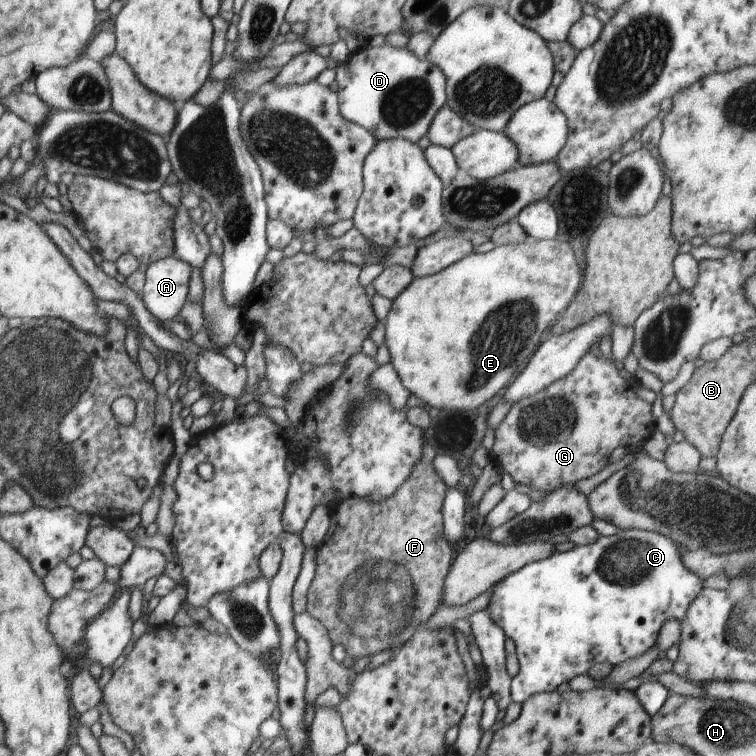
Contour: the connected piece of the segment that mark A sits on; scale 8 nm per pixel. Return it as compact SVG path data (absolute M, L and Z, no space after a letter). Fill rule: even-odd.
M173 255L151 262L145 273L142 295L150 314L161 321L179 319L189 294L190 264Z

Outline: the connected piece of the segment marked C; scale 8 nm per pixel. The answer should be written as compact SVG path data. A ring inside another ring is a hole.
M619 529L613 536L602 536L594 542L594 544L587 544L586 546L576 545L576 548L565 552L559 552L545 558L527 564L524 568L510 573L504 579L501 579L496 586L494 586L492 598L490 598L490 604L486 608L486 612L490 614L490 618L496 622L496 626L500 626L504 631L505 637L514 640L516 645L517 657L519 660L519 671L516 676L511 678L511 690L510 696L512 702L518 702L522 704L524 700L528 700L530 696L540 694L542 692L554 692L556 688L562 684L562 682L569 682L576 676L586 675L588 670L595 664L602 662L608 662L612 666L622 664L626 660L632 660L632 658L638 658L642 654L646 654L652 646L656 646L656 640L658 640L658 632L660 628L664 626L664 622L668 620L678 620L682 622L684 616L686 616L686 610L688 606L694 602L694 598L702 592L702 582L699 576L696 576L694 572L690 572L688 568L684 568L684 562L680 558L680 554L683 548L672 542L670 538L656 534L656 532L650 532L645 530Z

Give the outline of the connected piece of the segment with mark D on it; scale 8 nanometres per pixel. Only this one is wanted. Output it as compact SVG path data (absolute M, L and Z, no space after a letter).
M387 43L376 47L366 44L360 52L349 53L346 62L337 65L335 70L333 86L338 95L342 116L368 130L377 141L404 138L417 143L427 134L436 112L447 104L446 78L440 68L426 59L417 58L407 47L396 48Z

